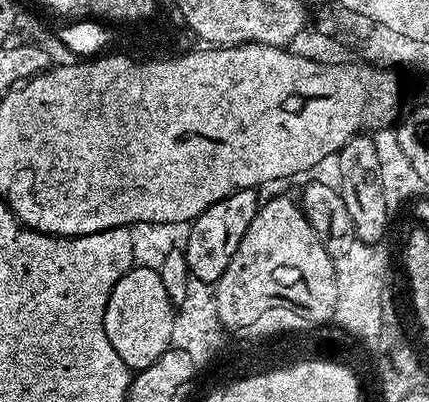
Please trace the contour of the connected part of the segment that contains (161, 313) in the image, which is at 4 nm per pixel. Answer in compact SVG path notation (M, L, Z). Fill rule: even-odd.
M133 266L119 279L117 286L113 286L113 294L109 294L109 302L105 306L105 334L109 338L109 346L117 350L117 358L121 358L121 362L125 362L132 373L153 366L153 362L157 362L157 358L161 358L161 354L165 354L171 347L176 307L169 298L157 269Z

